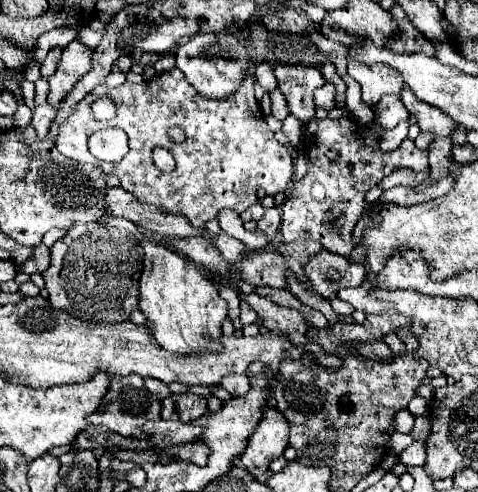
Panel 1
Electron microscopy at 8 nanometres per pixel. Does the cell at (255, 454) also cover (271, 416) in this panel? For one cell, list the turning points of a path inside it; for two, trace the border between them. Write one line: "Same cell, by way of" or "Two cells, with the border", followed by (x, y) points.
Same cell, by way of (255, 453), (265, 445)

